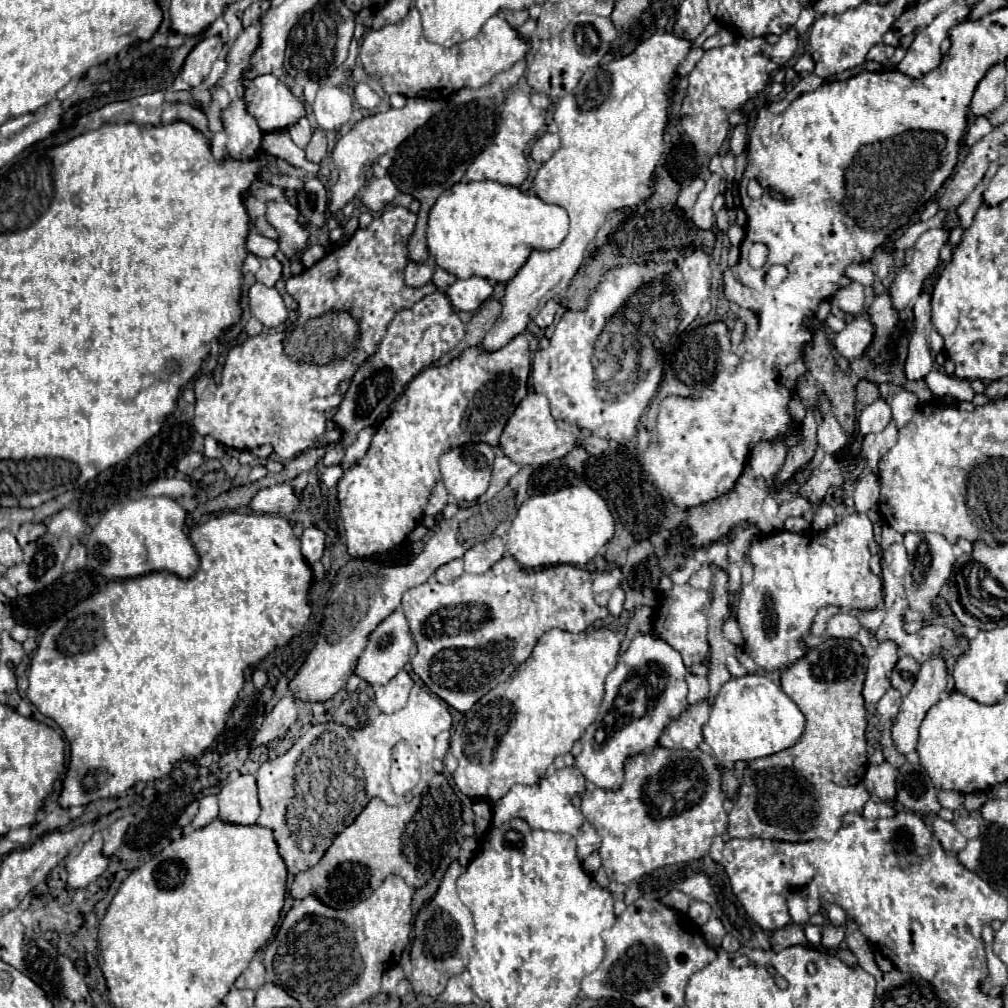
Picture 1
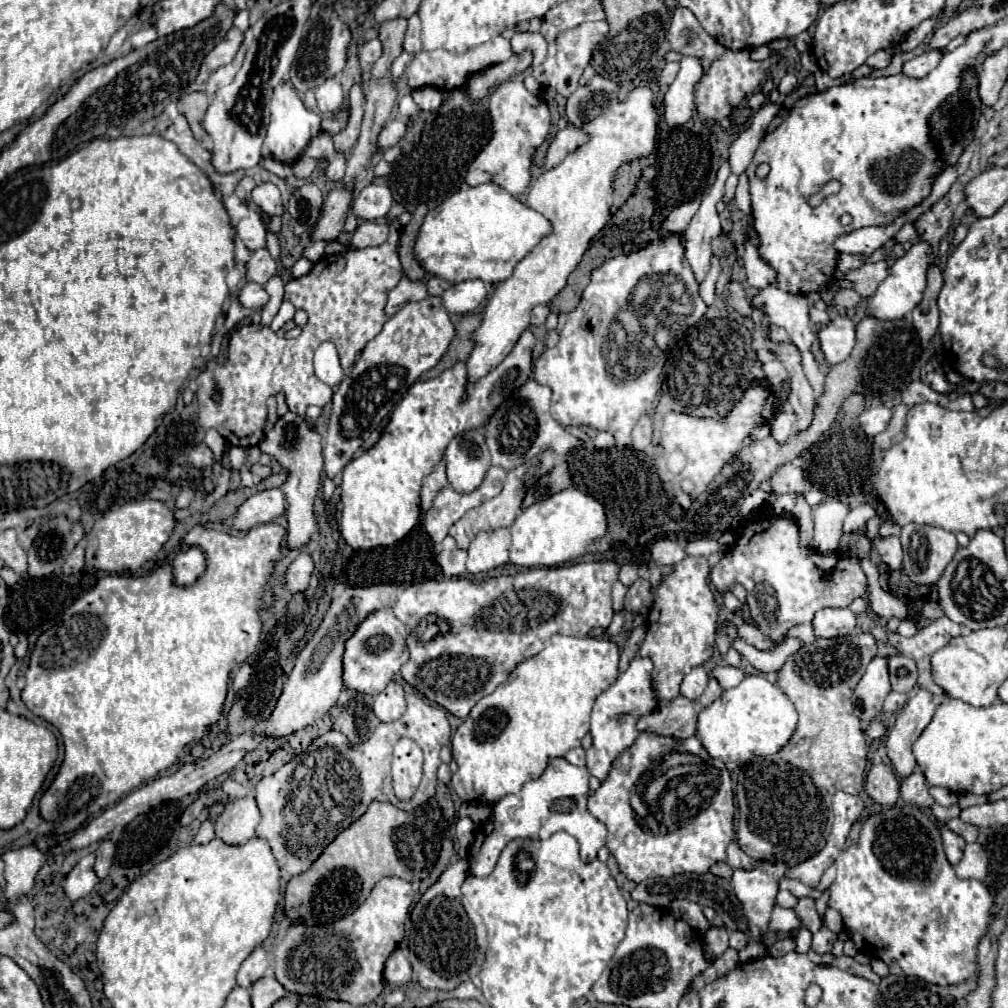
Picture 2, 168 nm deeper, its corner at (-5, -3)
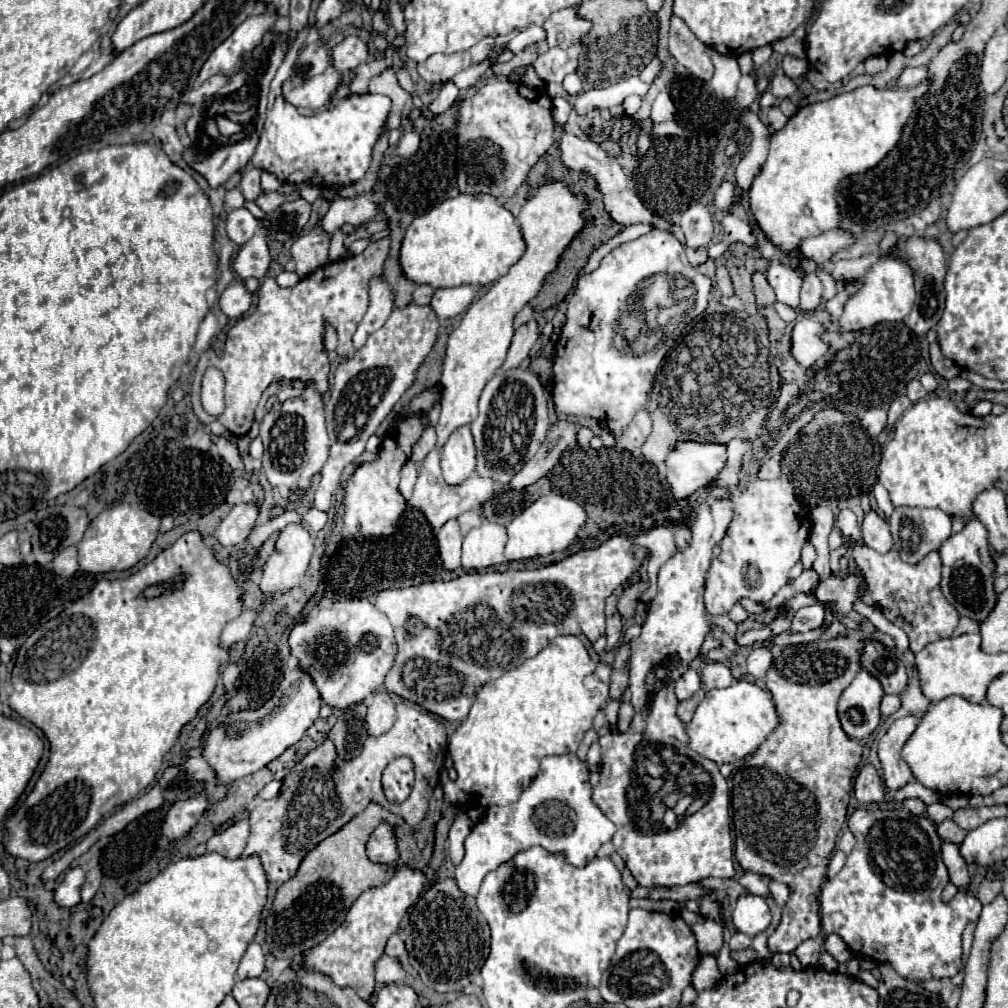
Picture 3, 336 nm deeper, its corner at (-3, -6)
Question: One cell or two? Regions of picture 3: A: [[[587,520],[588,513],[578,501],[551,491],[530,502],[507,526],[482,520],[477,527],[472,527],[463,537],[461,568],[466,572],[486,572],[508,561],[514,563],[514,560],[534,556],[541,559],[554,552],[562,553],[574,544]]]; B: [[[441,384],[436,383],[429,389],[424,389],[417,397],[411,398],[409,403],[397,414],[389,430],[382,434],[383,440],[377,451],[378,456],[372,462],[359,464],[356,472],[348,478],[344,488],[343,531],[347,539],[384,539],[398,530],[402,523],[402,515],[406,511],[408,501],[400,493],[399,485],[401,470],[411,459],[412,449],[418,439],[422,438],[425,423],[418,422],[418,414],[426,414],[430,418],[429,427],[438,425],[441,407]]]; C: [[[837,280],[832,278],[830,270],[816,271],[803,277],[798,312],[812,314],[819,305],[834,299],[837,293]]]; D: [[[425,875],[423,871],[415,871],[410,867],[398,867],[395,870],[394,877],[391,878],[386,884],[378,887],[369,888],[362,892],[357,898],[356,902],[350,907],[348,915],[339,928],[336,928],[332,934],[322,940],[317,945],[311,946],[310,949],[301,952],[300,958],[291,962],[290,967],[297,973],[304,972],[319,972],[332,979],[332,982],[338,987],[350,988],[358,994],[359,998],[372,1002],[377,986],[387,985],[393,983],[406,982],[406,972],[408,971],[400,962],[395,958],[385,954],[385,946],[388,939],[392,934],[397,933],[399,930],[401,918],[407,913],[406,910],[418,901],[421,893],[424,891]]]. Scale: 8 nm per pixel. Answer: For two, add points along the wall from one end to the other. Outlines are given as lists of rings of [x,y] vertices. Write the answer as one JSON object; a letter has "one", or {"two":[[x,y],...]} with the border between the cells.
{"A":{"two":[[506,526],[507,539],[503,556],[507,561]]},"B":"one","C":{"two":[[814,274],[821,281],[822,290],[820,298],[822,302]]},"D":{"two":[[384,954],[374,964],[374,982],[376,986]]}}

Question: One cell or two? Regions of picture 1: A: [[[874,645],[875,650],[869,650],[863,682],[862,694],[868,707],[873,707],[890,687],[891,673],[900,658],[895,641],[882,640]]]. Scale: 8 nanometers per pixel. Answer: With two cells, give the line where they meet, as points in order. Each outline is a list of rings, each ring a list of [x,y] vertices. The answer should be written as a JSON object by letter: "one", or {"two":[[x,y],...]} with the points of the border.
{"A":"one"}

